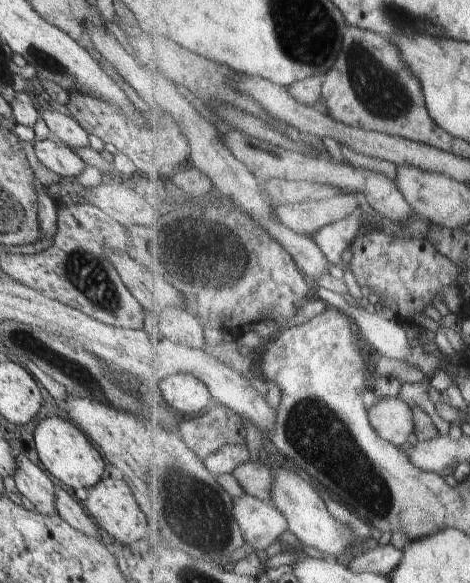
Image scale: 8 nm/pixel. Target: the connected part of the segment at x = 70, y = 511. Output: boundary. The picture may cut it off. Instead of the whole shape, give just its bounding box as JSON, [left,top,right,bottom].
[54,487,101,541]

